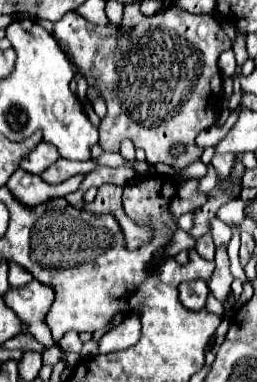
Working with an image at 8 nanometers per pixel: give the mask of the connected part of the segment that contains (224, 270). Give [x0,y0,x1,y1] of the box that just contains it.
[207,246,233,302]

